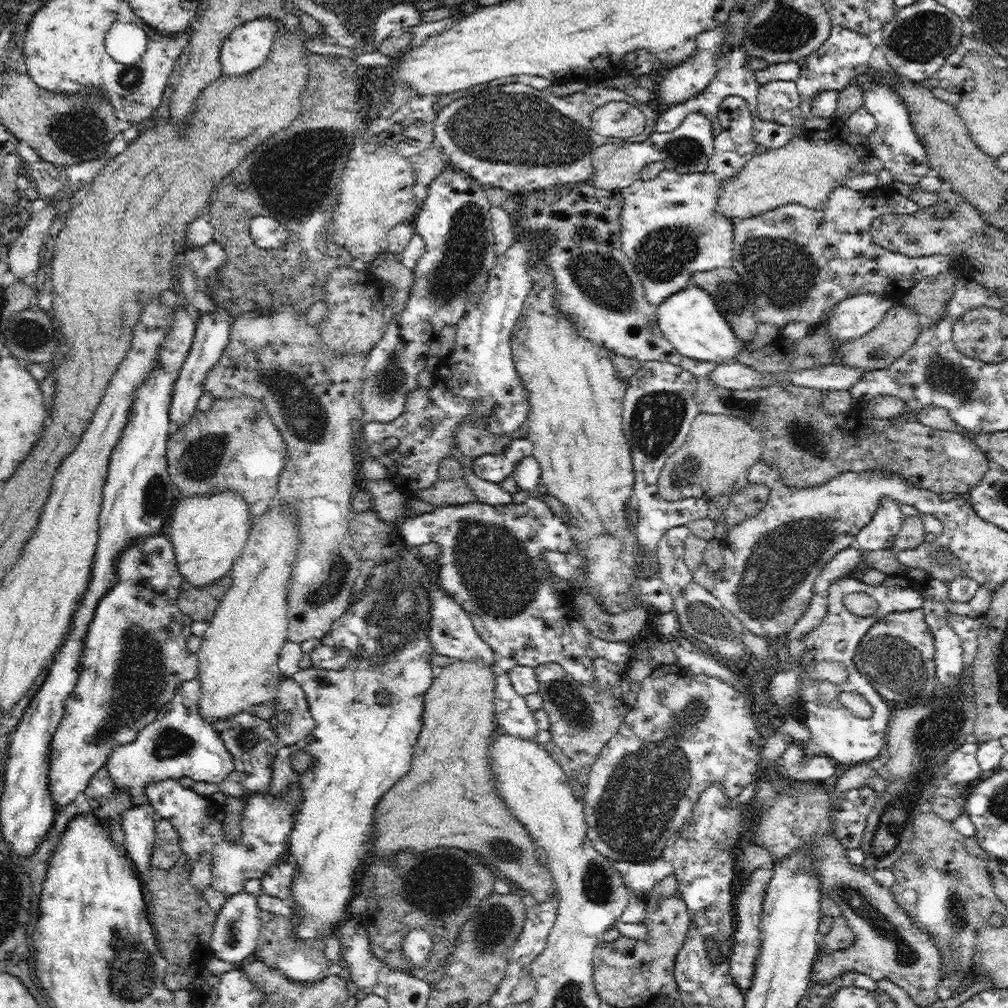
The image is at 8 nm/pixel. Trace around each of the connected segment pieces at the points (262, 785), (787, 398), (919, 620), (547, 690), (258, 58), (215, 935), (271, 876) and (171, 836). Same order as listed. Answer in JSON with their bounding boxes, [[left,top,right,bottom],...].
[[212,710,280,794],[693,378,993,493],[853,608,939,704],[535,656,631,800],[221,18,278,76],[209,890,262,964],[259,850,296,902],[151,818,182,870]]

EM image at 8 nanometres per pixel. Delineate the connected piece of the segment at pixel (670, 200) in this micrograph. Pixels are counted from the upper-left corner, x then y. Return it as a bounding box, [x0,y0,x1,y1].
[620,96,756,308]

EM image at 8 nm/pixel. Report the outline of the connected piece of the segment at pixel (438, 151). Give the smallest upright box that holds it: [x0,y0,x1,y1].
[412,140,448,187]

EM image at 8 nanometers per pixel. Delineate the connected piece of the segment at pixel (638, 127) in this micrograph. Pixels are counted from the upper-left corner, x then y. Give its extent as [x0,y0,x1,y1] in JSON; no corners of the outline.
[590,104,646,140]

